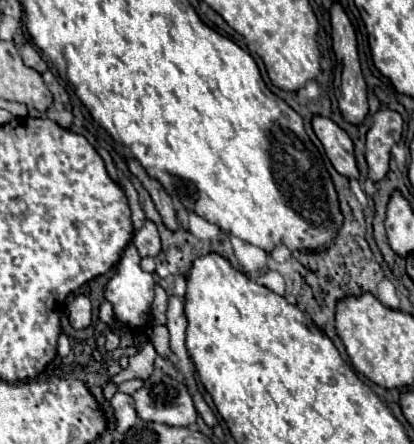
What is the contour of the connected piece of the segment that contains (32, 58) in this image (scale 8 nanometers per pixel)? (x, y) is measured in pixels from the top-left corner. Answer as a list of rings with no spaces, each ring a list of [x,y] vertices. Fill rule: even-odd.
[[[26,43],[26,45],[20,49],[20,55],[22,55],[22,61],[24,61],[26,67],[30,67],[30,69],[34,69],[34,71],[38,71],[38,73],[44,73],[44,71],[48,69],[46,61],[40,57],[40,53],[38,53],[30,43]]]

